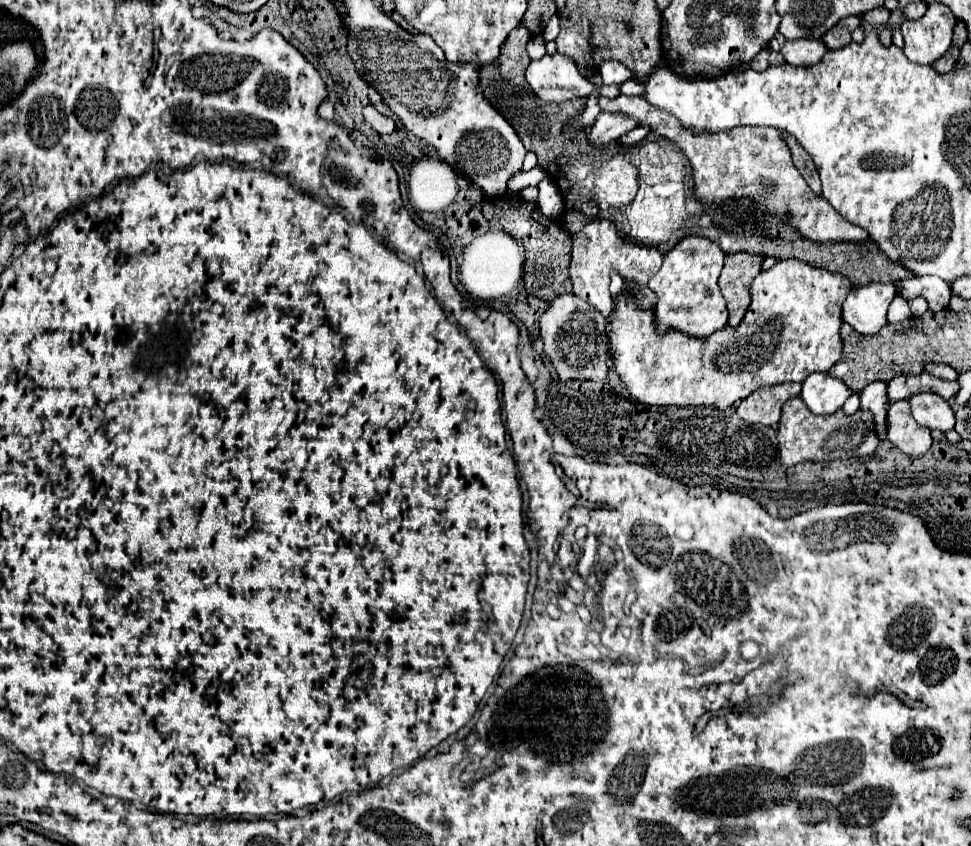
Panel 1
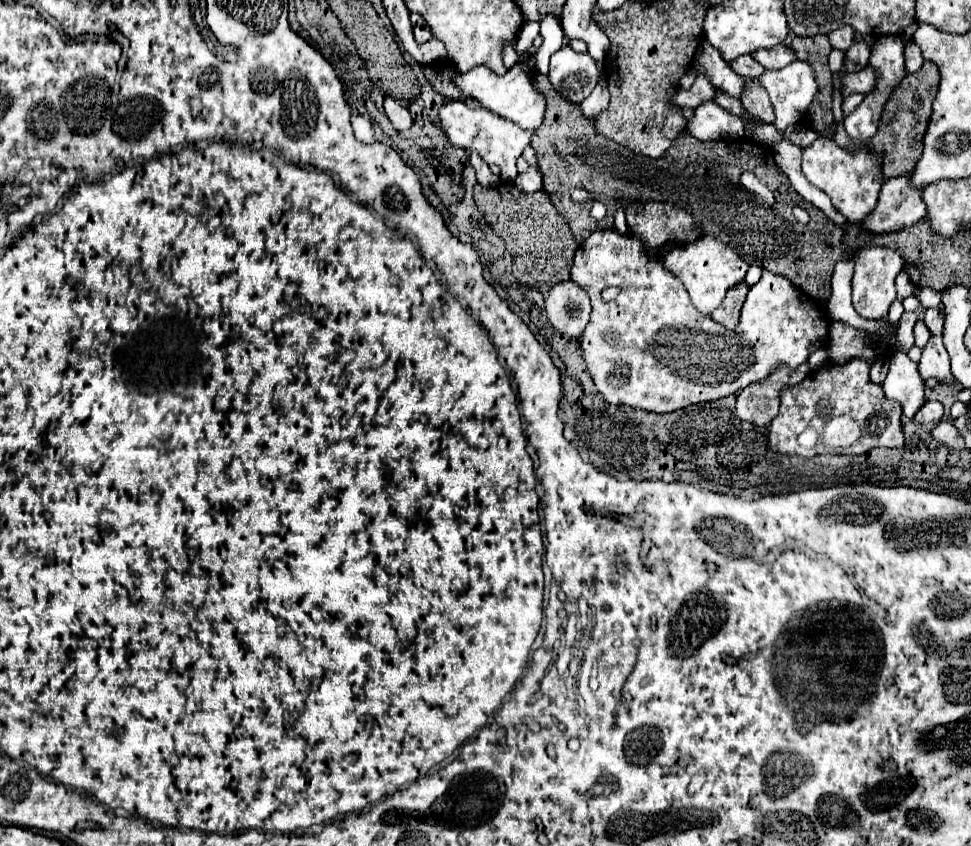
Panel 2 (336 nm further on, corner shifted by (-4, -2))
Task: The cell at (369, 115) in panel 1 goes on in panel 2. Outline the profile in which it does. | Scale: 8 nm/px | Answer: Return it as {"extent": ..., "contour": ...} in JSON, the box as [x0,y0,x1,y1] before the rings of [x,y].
{"extent":[383,96,413,130],"contour":[[[387,96],[383,106],[385,106],[385,114],[391,120],[391,124],[393,124],[395,130],[407,130],[411,126],[413,118],[411,118],[411,114],[409,114],[409,110],[407,110],[405,104],[401,104],[401,102],[397,102],[397,100],[393,100],[393,98]]]}

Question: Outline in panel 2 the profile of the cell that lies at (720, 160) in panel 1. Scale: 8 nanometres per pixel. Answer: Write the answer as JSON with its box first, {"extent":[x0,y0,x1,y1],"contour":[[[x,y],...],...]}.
{"extent":[861,176,927,234],"contour":[[[909,176],[889,178],[879,194],[877,206],[861,222],[861,226],[875,234],[899,232],[923,220],[927,214],[921,200],[921,190],[909,186]]]}

